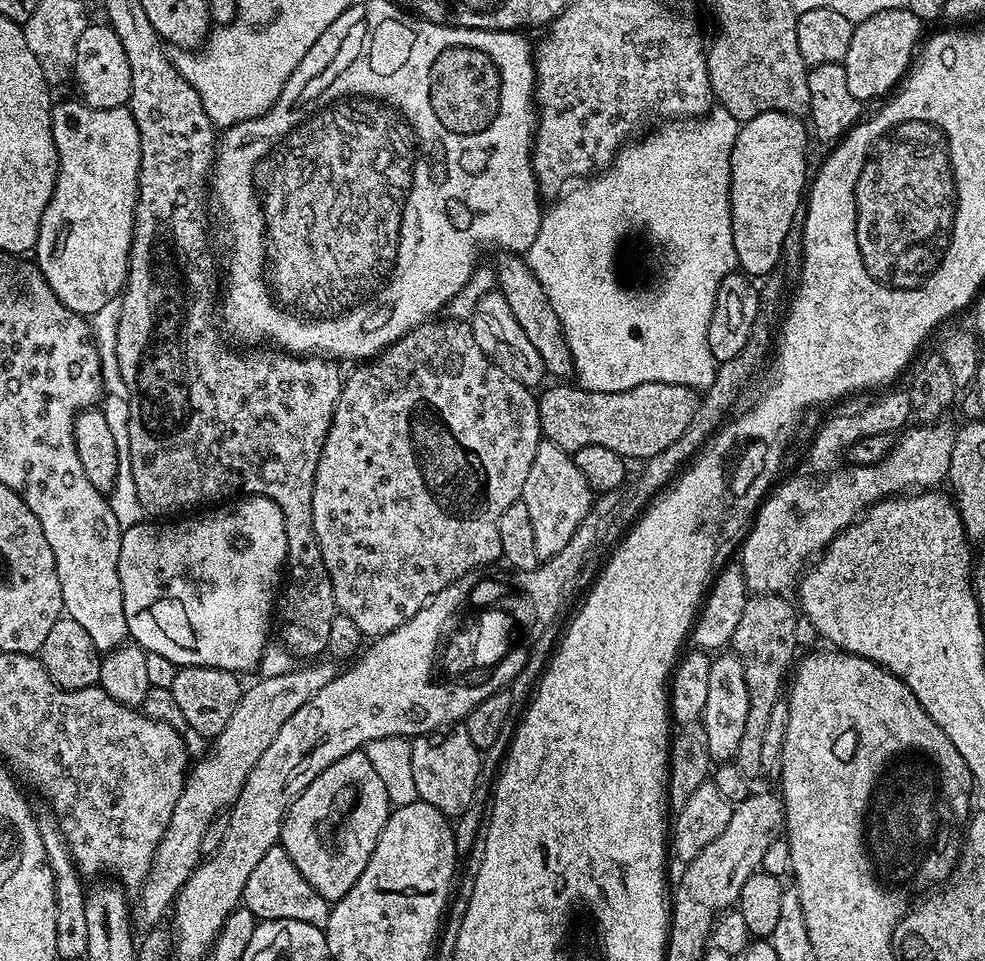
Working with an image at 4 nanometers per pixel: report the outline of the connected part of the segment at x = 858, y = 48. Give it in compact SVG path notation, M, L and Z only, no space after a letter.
M907 7L882 10L857 23L852 30L850 50L846 50L846 58L842 61L850 94L862 102L868 102L875 96L887 97L904 79L914 59L922 40L920 28L922 21Z

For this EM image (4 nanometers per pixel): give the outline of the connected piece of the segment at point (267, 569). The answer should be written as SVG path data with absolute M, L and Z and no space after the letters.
M248 494L243 498L233 499L223 506L212 506L199 514L189 516L192 516L189 520L176 518L171 522L141 522L123 529L120 538L120 553L118 554L118 578L122 582L122 598L124 599L124 609L126 610L128 635L145 652L162 654L162 658L170 658L170 662L174 662L177 666L190 664L194 666L210 666L211 668L221 668L227 672L235 672L237 674L245 674L244 672L250 671L251 668L253 671L259 665L262 650L270 643L268 631L271 628L273 631L274 628L274 609L278 604L278 589L281 587L280 572L282 576L288 559L286 522L284 521L282 510L270 498Z

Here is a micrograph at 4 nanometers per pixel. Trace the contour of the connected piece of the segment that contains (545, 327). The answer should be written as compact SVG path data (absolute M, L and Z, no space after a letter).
M500 254L497 257L496 264L494 263L495 287L506 298L518 326L522 326L526 338L530 338L534 350L538 350L538 358L542 358L545 373L549 377L556 376L552 378L568 378L568 375L571 377L574 365L570 346L563 334L562 322L554 306L550 306L550 298L546 298L546 290L542 290L538 278L530 270L527 259L520 254Z

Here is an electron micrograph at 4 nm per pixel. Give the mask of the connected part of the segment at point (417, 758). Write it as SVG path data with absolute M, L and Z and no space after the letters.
M456 726L439 734L415 737L412 740L414 786L418 786L420 799L437 808L443 816L462 815L471 805L481 759L482 753L470 742L467 727Z

